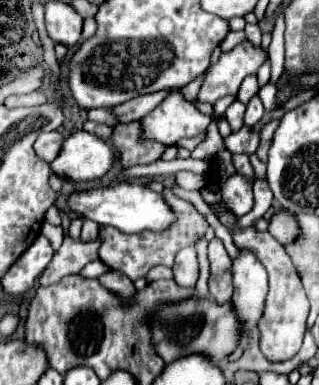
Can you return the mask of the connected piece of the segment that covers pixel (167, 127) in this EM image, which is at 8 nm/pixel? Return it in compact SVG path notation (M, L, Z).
M171 91L147 117L141 119L141 141L157 141L175 145L183 137L201 133L213 117L199 113L191 103L183 101L181 91Z

